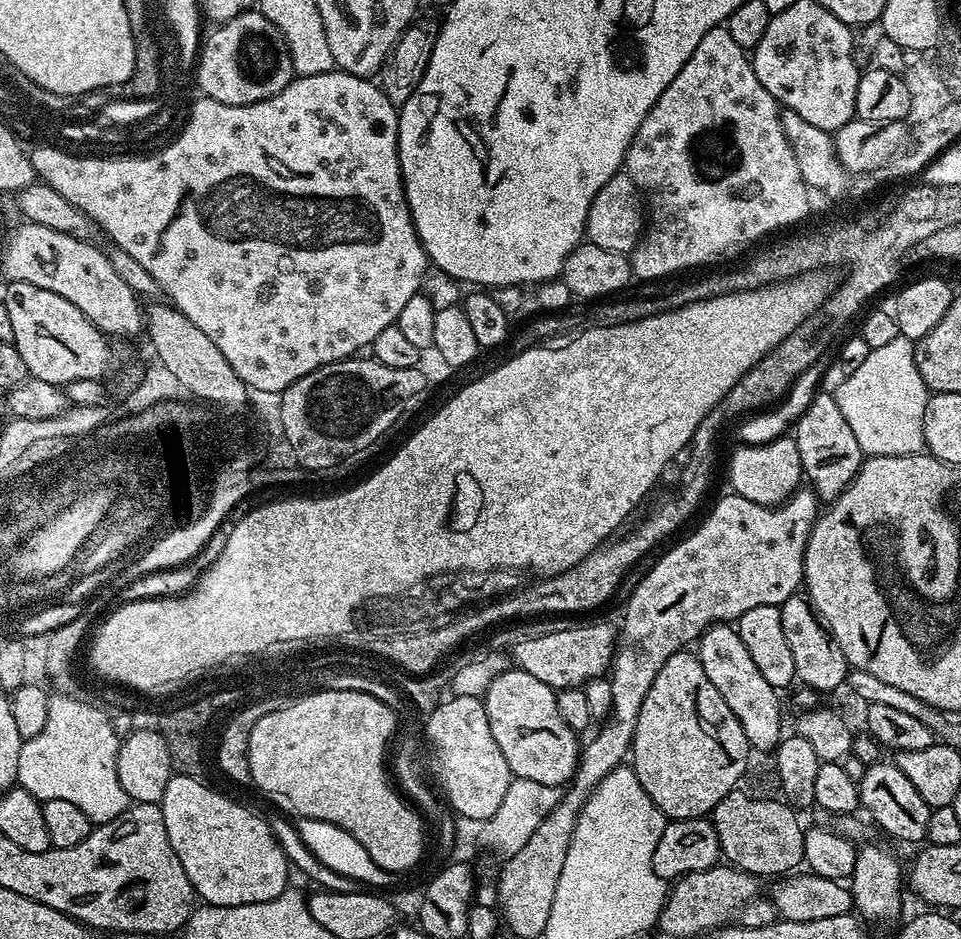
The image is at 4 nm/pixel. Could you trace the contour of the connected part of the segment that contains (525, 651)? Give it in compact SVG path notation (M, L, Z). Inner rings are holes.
M580 624L577 628L560 628L557 632L544 632L541 636L532 636L529 640L520 640L510 651L510 660L515 667L526 674L534 674L538 682L546 682L553 690L583 686L589 680L599 680L611 669L612 657L616 654L618 632L608 624Z

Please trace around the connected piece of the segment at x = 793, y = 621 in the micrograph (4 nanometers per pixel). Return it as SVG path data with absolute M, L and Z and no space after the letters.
M797 594L786 598L786 602L779 605L779 610L782 614L782 631L786 633L786 643L790 645L790 654L794 658L796 680L817 694L832 692L839 684L843 685L850 671L849 662L824 621L816 615L807 595Z

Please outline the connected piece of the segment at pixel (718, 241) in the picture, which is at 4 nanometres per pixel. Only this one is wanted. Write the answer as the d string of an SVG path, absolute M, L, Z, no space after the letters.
M721 26L712 28L702 42L698 42L698 50L690 54L686 66L678 70L678 78L662 90L662 98L654 102L650 114L642 118L642 126L634 134L630 142L628 152L624 155L623 171L640 189L647 207L650 209L650 223L645 227L644 235L633 246L630 259L632 261L632 275L639 280L660 280L663 276L672 276L675 272L684 272L687 268L700 268L703 264L712 264L719 256L724 256L727 252L732 252L735 248L740 248L743 244L752 244L755 240L760 240L763 236L768 236L771 232L776 232L779 228L788 228L791 224L796 224L799 220L804 220L808 216L808 195L810 189L803 180L802 173L798 168L798 158L794 158L794 150L790 150L790 142L786 142L786 134L782 130L780 121L781 107L776 99L758 82L758 74L754 74L752 61L749 53L734 38L730 38L727 27Z

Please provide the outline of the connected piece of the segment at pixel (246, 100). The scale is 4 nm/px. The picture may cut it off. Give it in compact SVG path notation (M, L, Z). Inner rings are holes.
M249 10L234 18L223 21L212 33L205 35L202 47L199 49L198 63L194 69L194 80L200 83L200 88L209 100L226 102L234 106L262 102L266 98L274 98L294 78L292 59L286 38L278 26L270 18L266 18L259 10Z

